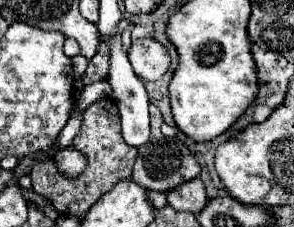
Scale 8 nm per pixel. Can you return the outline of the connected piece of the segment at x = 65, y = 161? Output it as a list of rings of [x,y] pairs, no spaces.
[[[68,146],[54,154],[54,164],[56,164],[58,172],[62,172],[64,176],[78,178],[86,170],[86,154],[82,154],[74,146]]]

